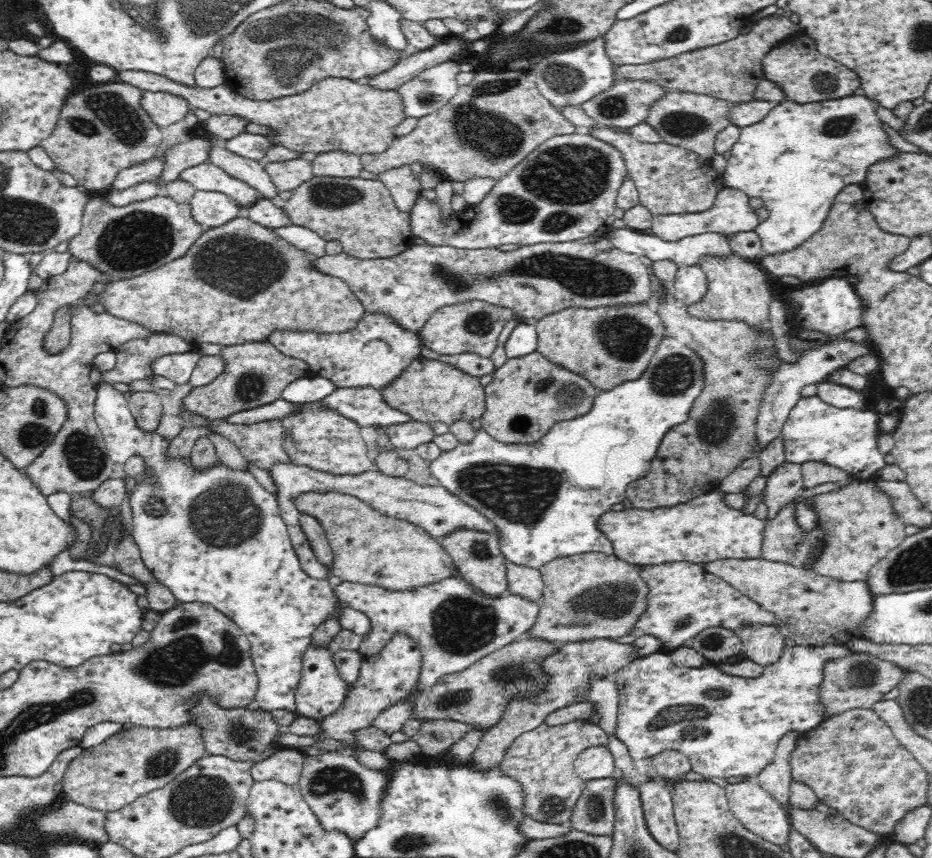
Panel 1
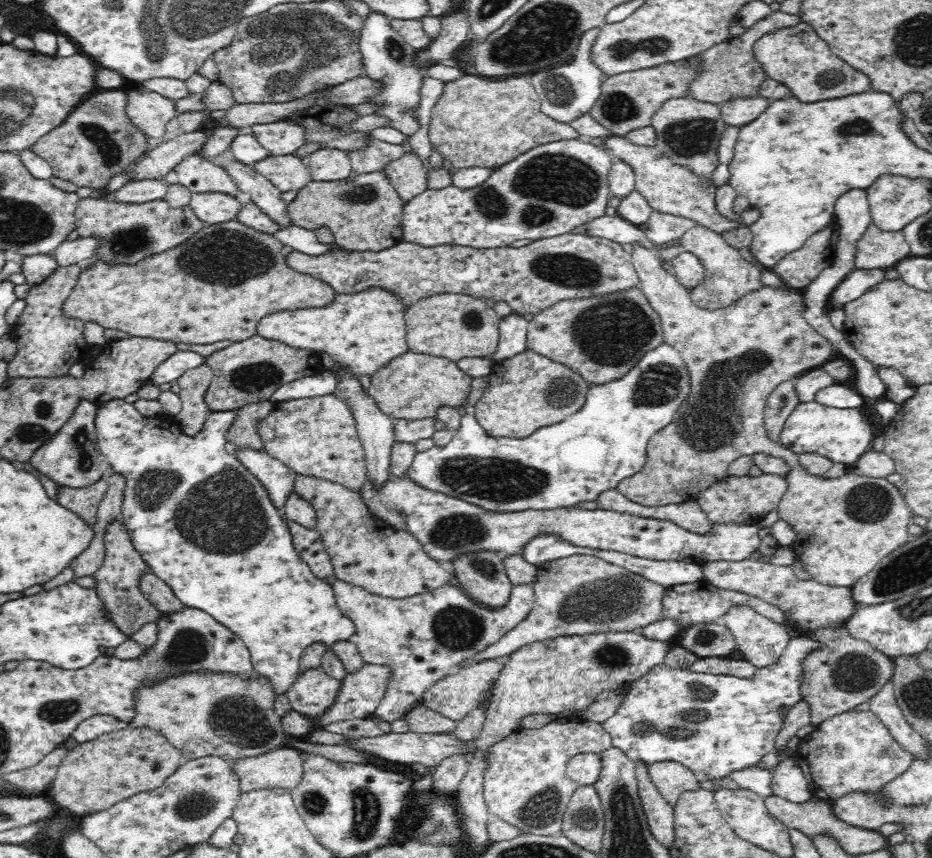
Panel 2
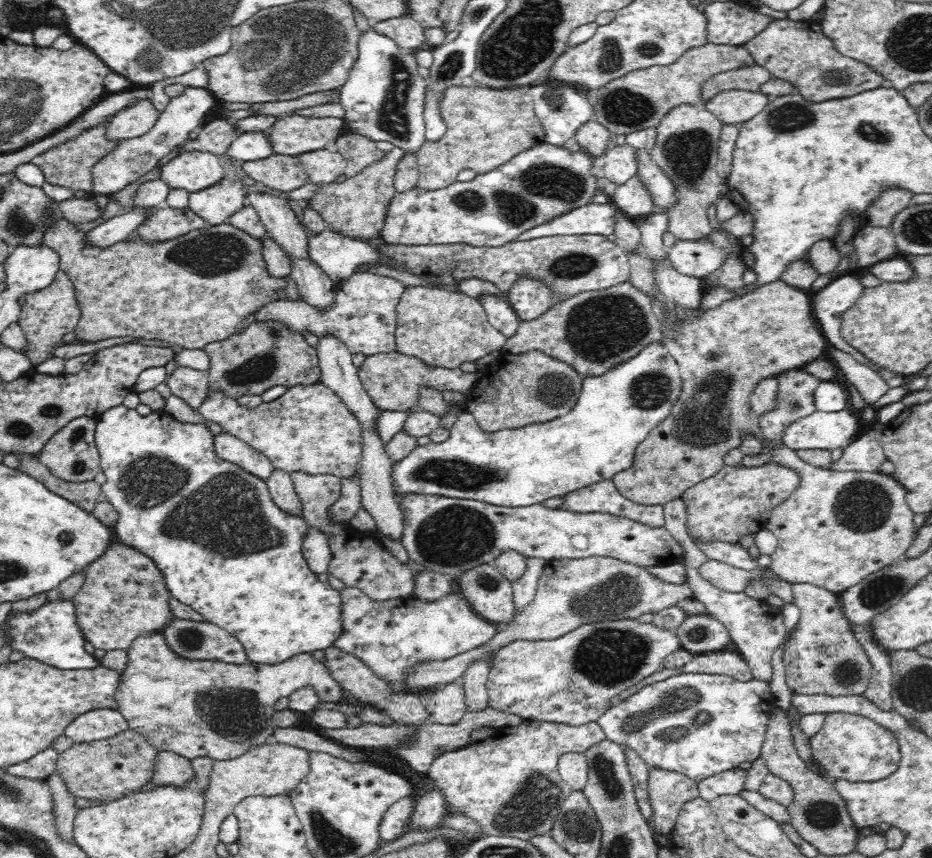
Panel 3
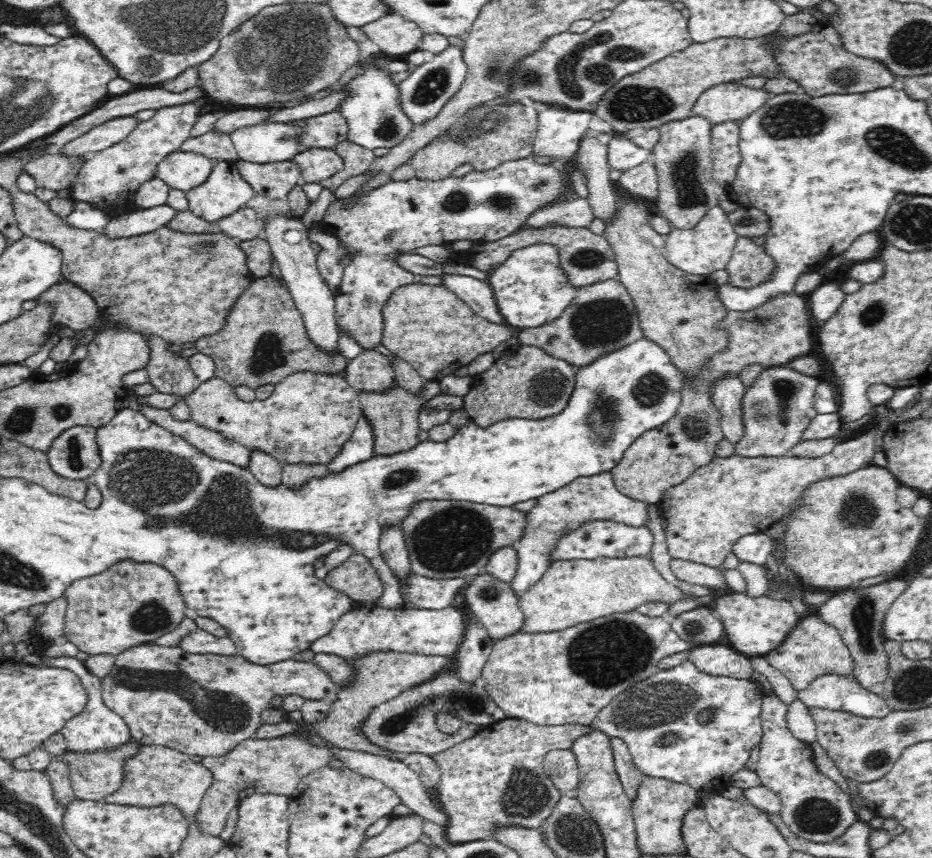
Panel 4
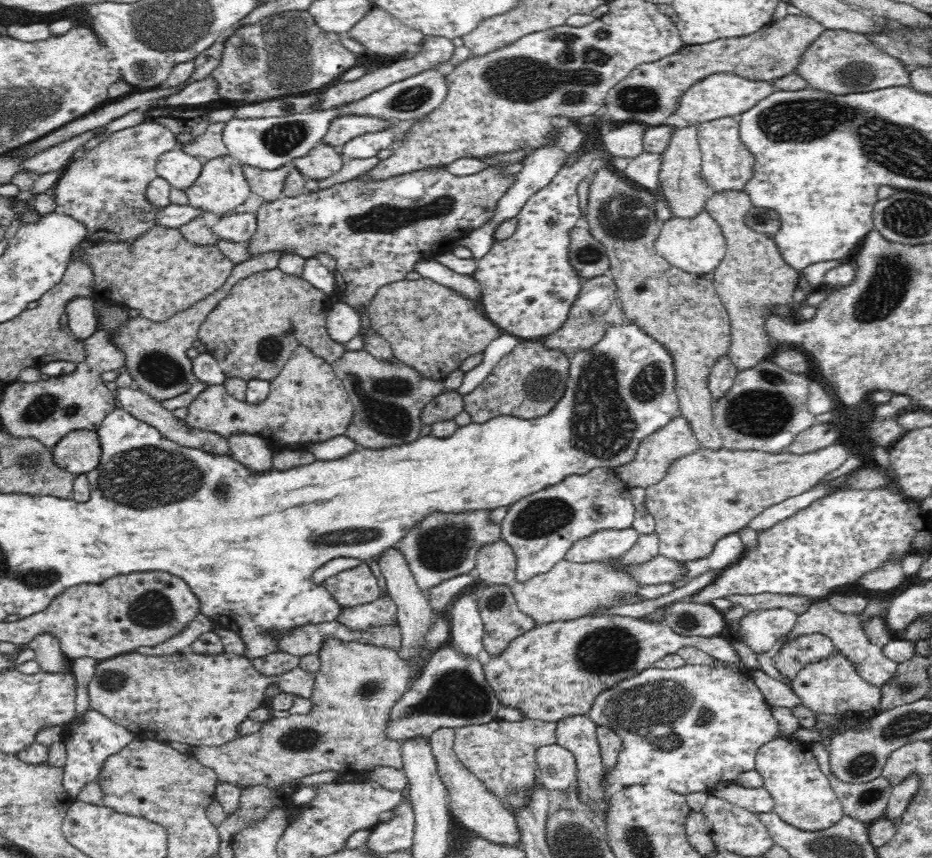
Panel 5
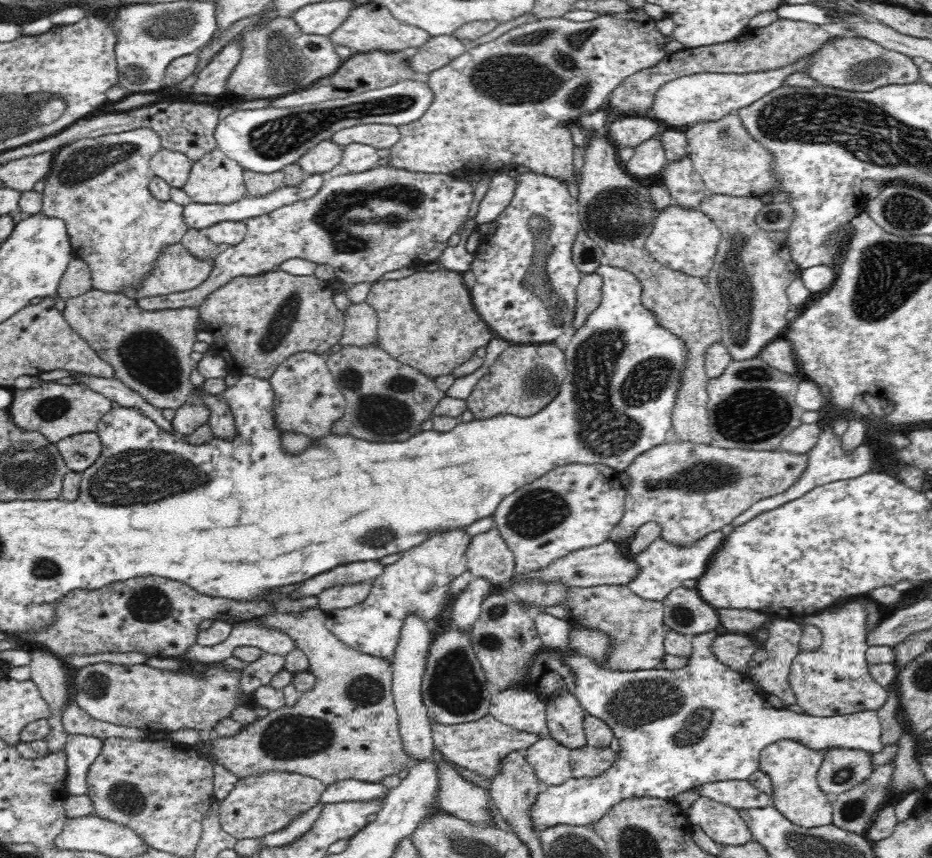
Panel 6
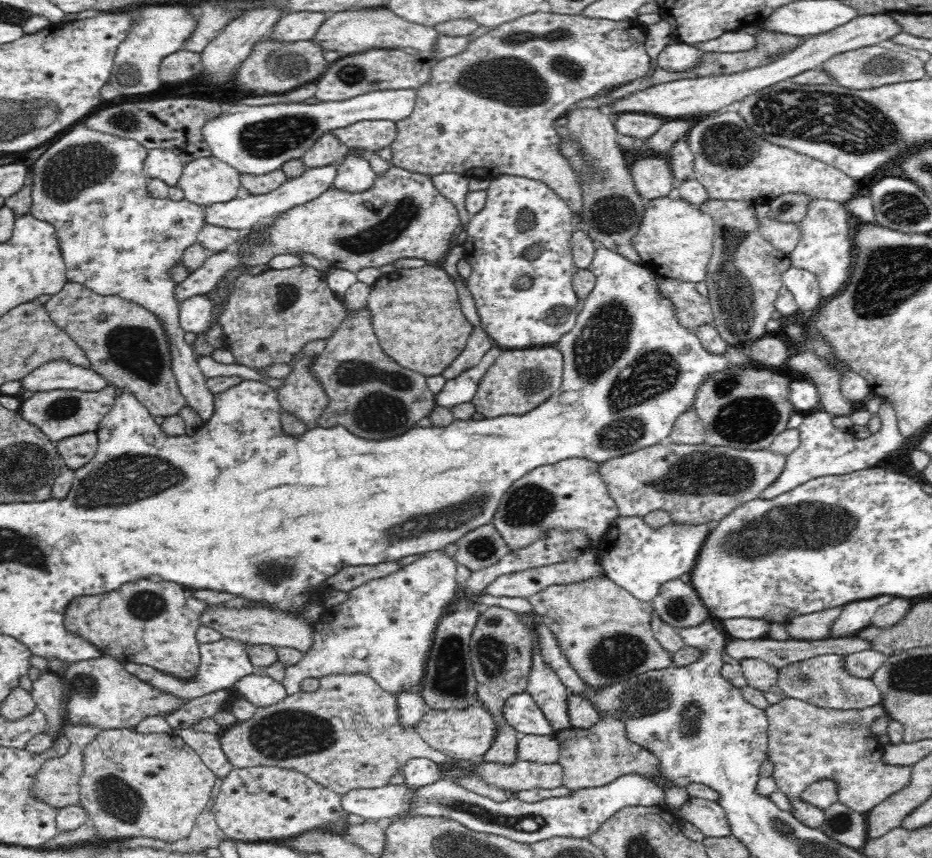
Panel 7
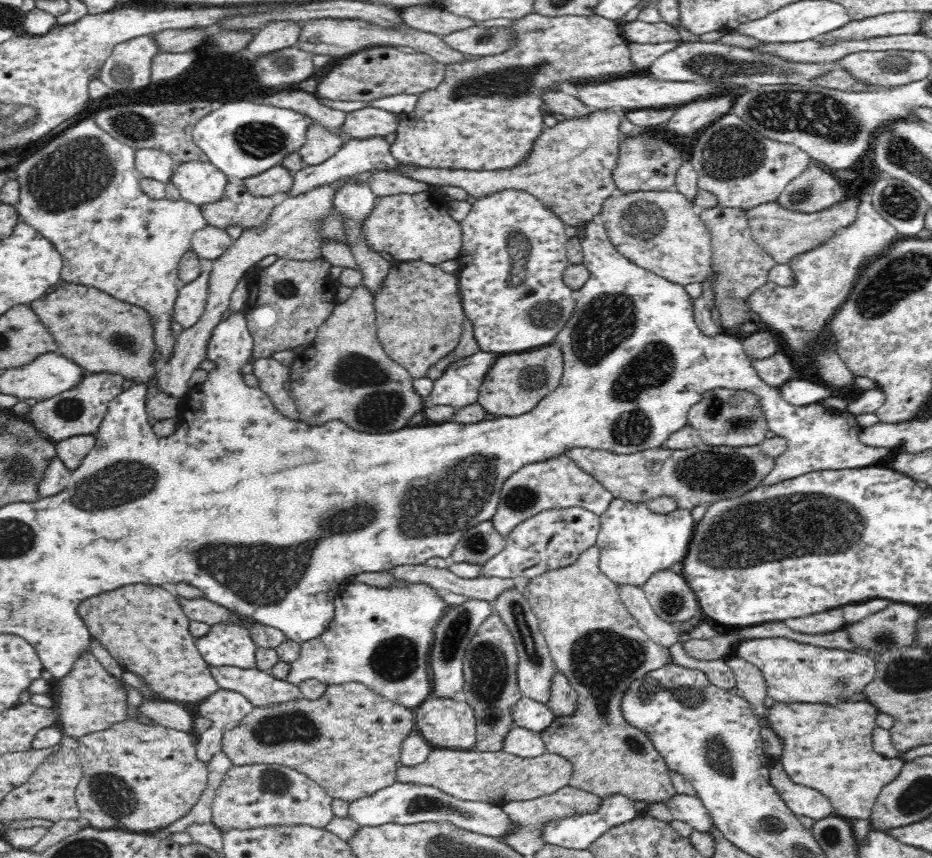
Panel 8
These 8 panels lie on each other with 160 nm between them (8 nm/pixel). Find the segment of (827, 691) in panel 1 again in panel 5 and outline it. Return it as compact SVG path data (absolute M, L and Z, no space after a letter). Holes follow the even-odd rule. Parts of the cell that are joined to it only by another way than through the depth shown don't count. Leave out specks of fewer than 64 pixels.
M800 634L789 639L783 648L772 658L772 663L788 679L795 679L799 670L814 662L828 660L838 654L832 639L825 634Z

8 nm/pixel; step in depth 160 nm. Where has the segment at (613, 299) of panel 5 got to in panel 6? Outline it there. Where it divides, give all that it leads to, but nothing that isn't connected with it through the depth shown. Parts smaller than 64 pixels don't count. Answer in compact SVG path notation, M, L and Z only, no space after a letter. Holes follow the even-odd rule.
M598 273L583 275L577 288L577 303L572 322L575 332L587 323L588 315L601 305L603 284L603 278Z

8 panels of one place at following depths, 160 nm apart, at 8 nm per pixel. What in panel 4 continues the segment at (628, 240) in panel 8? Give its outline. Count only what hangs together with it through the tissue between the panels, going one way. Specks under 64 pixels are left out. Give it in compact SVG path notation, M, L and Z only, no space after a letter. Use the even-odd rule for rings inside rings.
M719 204L708 210L704 218L690 230L673 228L669 233L668 236L664 237L666 246L663 252L668 262L684 272L702 276L709 276L716 270L726 268L740 238L734 229L728 212Z

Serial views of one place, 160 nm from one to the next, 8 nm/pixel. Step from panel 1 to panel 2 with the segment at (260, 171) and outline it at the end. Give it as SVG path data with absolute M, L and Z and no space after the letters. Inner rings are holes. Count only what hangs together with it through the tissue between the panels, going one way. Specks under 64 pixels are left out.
M227 159L220 165L227 171L239 190L251 194L250 200L260 206L274 222L284 227L290 225L290 217L286 211L287 203L282 200L282 191L272 185L264 175L250 165L235 159Z

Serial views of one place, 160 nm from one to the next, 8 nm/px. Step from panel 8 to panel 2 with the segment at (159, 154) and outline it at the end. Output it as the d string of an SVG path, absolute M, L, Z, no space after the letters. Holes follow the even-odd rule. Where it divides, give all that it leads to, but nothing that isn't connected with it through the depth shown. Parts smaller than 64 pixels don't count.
M202 155L187 156L165 177L164 182L186 186L192 193L224 193L236 197L240 191L223 167Z

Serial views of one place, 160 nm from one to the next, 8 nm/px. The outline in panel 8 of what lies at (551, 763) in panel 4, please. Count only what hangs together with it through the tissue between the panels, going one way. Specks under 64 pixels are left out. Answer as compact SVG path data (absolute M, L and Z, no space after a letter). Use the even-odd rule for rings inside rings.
M514 727L504 739L503 751L522 758L536 758L547 752L540 733Z

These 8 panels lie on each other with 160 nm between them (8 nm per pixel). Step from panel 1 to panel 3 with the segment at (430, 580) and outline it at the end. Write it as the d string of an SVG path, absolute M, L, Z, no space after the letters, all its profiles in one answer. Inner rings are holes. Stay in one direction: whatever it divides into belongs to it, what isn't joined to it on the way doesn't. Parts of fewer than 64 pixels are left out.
M293 472L291 479L301 504L303 504L303 518L308 526L322 531L328 537L328 544L332 553L329 571L332 576L339 578L346 587L358 588L374 601L396 600L398 598L412 597L416 590L416 579L420 573L428 571L425 566L408 558L406 562L399 560L397 556L387 548L386 543L372 536L372 531L358 531L351 527L350 522L354 515L362 510L361 486L359 475L351 479L342 479L334 475L311 475L301 472Z

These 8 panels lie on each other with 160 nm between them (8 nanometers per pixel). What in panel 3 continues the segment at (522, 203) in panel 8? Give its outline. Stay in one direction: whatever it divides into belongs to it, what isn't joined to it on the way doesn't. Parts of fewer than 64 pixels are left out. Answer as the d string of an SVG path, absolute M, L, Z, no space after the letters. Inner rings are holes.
M522 277L518 279L505 296L517 312L521 321L532 321L538 318L558 302L552 289L538 279Z

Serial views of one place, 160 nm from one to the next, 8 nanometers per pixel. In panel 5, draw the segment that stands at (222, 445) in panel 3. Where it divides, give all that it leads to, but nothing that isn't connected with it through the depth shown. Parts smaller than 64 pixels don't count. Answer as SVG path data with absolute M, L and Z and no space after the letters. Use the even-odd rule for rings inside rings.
M119 389L115 393L115 398L120 400L120 406L127 410L132 416L139 418L142 422L156 427L168 440L176 442L183 447L196 448L206 451L208 454L230 455L228 439L215 432L208 432L190 426L185 419L176 418L173 411L164 408L159 401L154 400L149 394L140 389Z

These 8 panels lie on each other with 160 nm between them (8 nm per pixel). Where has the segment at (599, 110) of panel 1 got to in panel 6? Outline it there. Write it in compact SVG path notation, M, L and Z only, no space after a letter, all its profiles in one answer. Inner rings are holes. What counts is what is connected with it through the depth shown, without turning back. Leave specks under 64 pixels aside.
M778 19L769 26L760 28L749 27L739 37L730 42L708 45L696 48L682 48L667 54L656 66L644 68L622 84L616 86L609 96L607 107L618 110L622 117L654 118L652 107L656 102L656 91L667 82L702 72L716 73L763 73L769 70L778 70L795 63L801 58L808 57L831 38L826 26L810 24L804 21Z

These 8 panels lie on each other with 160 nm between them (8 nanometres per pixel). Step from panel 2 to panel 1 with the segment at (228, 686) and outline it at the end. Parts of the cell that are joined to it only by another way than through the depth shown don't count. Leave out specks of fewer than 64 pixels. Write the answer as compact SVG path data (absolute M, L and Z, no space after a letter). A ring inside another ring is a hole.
M210 697L199 698L197 705L191 710L194 719L191 722L198 723L198 727L204 729L203 739L205 749L210 755L222 755L240 762L261 761L268 758L272 748L276 745L276 738L283 730L273 720L270 711L252 708L224 709Z

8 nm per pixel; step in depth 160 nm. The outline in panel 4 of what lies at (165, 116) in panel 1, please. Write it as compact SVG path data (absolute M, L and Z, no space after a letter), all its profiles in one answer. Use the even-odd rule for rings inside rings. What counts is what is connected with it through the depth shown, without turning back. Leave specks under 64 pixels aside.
M134 116L114 118L96 126L84 136L68 142L60 152L63 154L84 154L85 156L101 152L125 140L142 124L142 121Z

